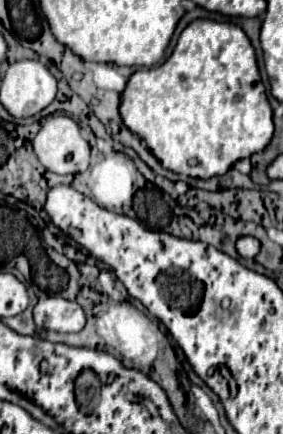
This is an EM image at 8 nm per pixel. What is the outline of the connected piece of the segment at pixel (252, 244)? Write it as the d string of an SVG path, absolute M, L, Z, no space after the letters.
M240 237L236 241L236 249L238 249L240 257L246 257L246 259L254 259L254 255L258 255L258 247L260 247L260 243L254 237Z

